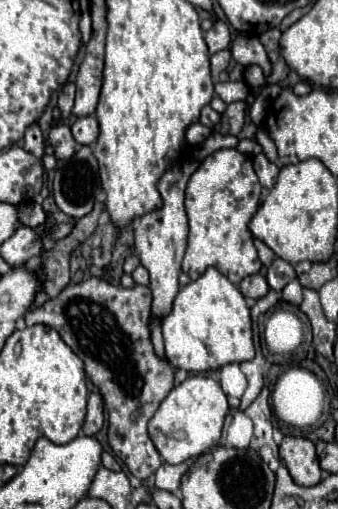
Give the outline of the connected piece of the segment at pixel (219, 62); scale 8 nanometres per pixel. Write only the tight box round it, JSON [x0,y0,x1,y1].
[210,50,230,82]

